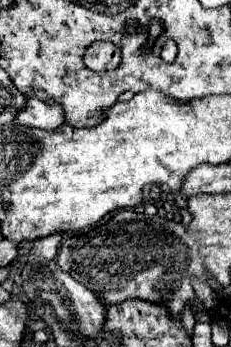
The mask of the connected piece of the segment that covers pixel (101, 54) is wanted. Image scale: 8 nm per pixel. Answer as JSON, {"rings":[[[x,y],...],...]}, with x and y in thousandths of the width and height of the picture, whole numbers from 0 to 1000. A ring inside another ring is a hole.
{"rings":[[[416,118],[372,141],[364,187],[398,205],[485,205],[519,187],[519,135],[494,124]]]}

